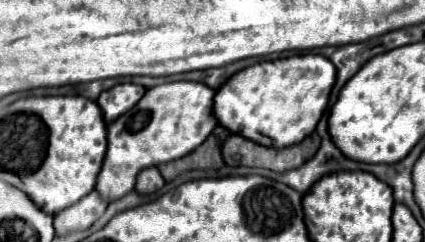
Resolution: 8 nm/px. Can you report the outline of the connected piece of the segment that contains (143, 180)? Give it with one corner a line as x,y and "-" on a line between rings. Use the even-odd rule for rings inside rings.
149,168
149,170
143,170
143,172
137,176
135,192
139,192
139,194
151,194
151,192
159,190
163,184
165,184
165,180
163,180
163,176
159,174
159,170
157,170
157,168

